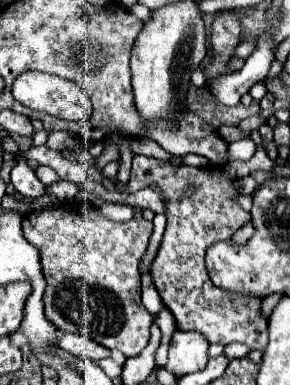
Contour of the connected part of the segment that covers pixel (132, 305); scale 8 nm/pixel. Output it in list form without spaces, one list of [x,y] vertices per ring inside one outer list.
[[[67,202],[53,210],[29,212],[23,218],[23,236],[41,254],[43,276],[47,280],[47,290],[43,296],[47,320],[61,332],[79,332],[109,350],[119,350],[127,358],[137,356],[149,342],[149,326],[153,316],[141,302],[141,280],[139,280],[139,260],[143,258],[149,236],[153,232],[153,222],[145,218],[133,218],[129,222],[113,222],[101,216],[91,202]]]

